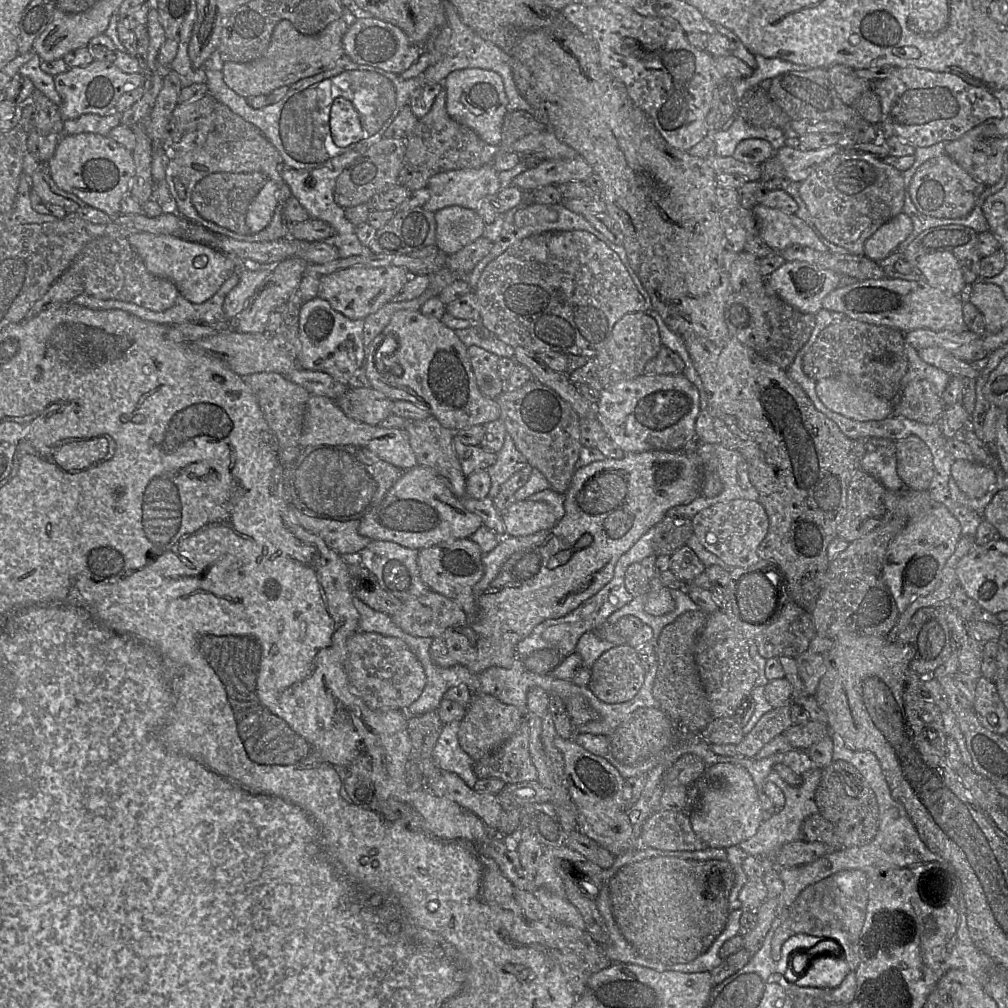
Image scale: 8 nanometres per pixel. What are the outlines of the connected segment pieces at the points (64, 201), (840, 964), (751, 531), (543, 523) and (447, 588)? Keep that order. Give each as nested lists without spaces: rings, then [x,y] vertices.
[[[37,171],[30,177],[32,190],[48,204],[59,205],[67,213],[75,213],[86,204],[76,195],[60,189],[47,171]]]
[[[839,946],[831,957],[813,960],[808,971],[795,983],[797,987],[833,988],[838,986],[848,974],[848,965],[839,953]]]
[[[735,499],[716,503],[695,514],[691,522],[693,534],[700,544],[717,556],[727,571],[728,568],[751,566],[760,560],[757,548],[767,533],[768,517],[757,500]]]
[[[529,499],[515,501],[500,514],[506,535],[510,536],[532,535],[551,529],[557,523],[552,509],[546,503]]]
[[[461,538],[423,548],[418,551],[422,581],[432,590],[454,601],[469,616],[474,613],[474,585],[483,577],[482,551],[470,538]]]

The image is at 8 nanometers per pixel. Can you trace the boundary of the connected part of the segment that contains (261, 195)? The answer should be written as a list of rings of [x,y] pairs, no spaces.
[[[269,179],[250,204],[246,224],[251,233],[258,233],[270,224],[277,206],[277,191],[278,185]]]

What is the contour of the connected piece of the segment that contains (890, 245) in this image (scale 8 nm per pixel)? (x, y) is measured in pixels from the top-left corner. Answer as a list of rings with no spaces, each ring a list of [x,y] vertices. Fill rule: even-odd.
[[[901,212],[883,224],[864,244],[864,255],[876,262],[889,257],[913,231],[911,218]]]

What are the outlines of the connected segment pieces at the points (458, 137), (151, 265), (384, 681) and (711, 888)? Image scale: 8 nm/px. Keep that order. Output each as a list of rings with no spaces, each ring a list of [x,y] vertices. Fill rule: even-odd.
[[[443,88],[429,112],[418,119],[406,138],[405,162],[411,166],[411,178],[404,185],[410,191],[427,187],[429,179],[441,172],[474,169],[483,165],[481,153],[485,143],[469,127],[453,119],[447,112],[447,92]]]
[[[148,232],[134,233],[126,239],[151,274],[174,283],[179,294],[193,303],[207,301],[237,272],[234,262],[227,255],[206,244]]]
[[[358,630],[346,643],[345,670],[352,689],[371,710],[406,710],[421,695],[426,676],[422,664],[399,638]]]
[[[676,857],[647,858],[622,867],[608,885],[611,910],[626,940],[644,958],[666,965],[689,963],[704,954],[726,926],[735,873],[728,862]]]

